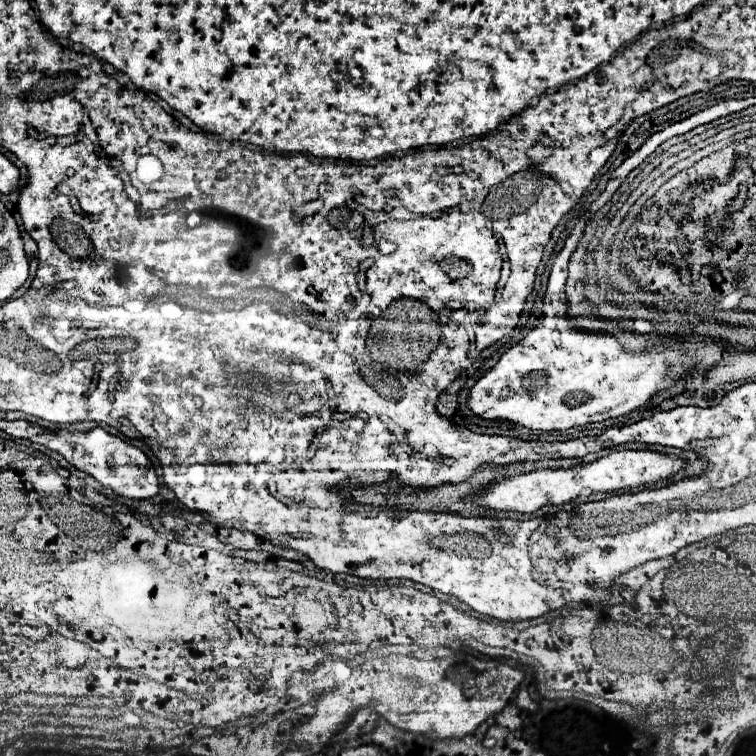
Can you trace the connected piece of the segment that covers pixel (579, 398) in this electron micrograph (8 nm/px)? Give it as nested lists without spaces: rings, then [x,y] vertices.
[[[565,316],[544,318],[525,338],[501,354],[499,362],[485,372],[469,390],[467,406],[483,420],[505,420],[529,430],[567,430],[591,422],[617,418],[629,414],[649,402],[659,390],[671,388],[683,378],[683,362],[687,362],[687,346],[675,348],[669,342],[655,342],[649,354],[627,354],[613,334],[583,334],[569,328],[571,320]]]

